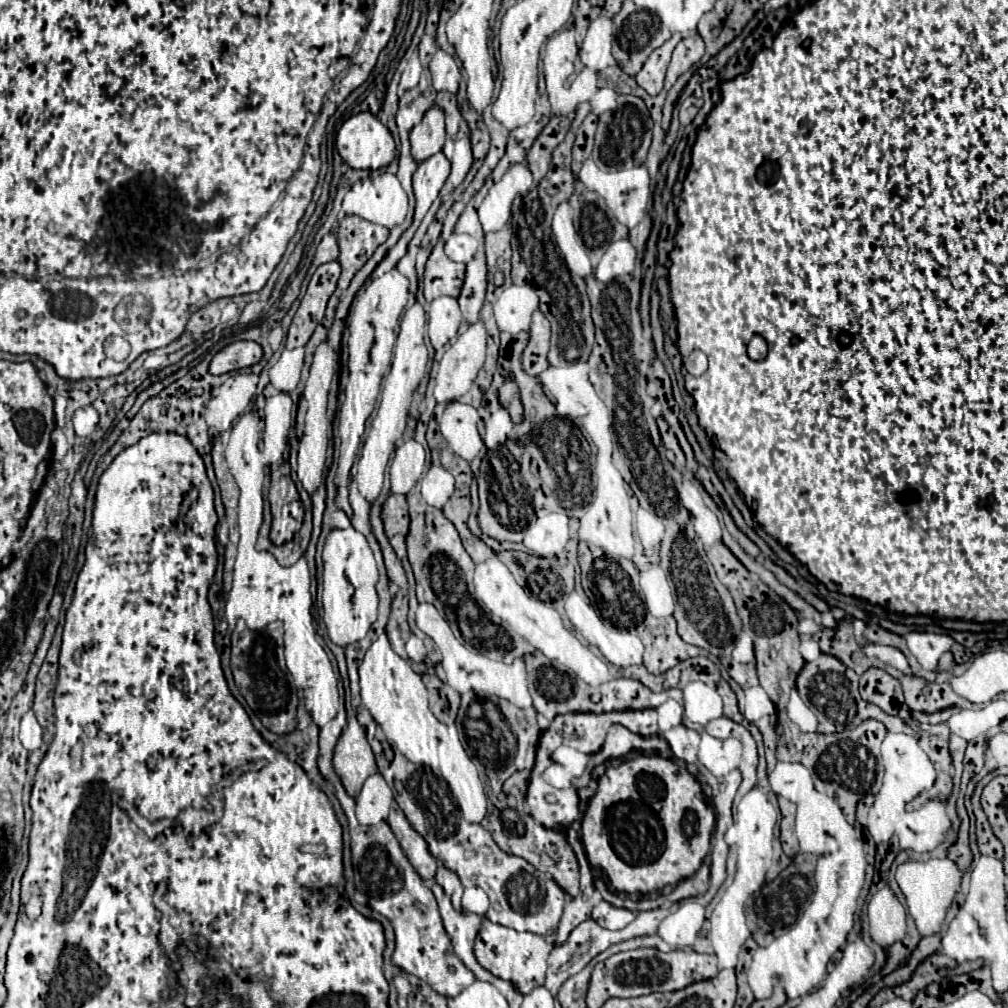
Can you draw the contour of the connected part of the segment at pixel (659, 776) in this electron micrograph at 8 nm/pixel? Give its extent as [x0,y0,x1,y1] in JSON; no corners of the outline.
[581,754,715,894]

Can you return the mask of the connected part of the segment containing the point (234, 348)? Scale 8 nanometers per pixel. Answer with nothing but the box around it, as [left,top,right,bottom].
[209,340,263,374]

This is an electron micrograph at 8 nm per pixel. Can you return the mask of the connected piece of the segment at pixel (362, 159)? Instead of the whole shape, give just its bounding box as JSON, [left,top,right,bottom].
[337,112,395,170]

